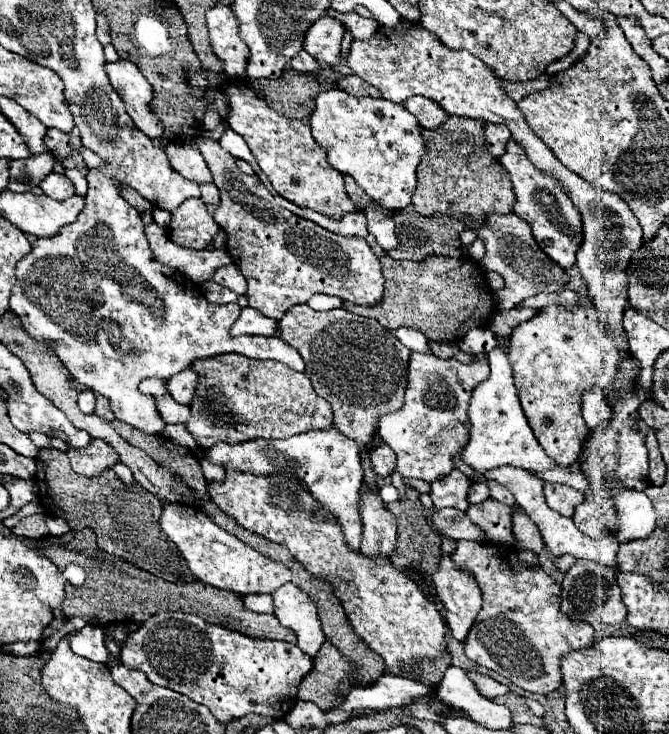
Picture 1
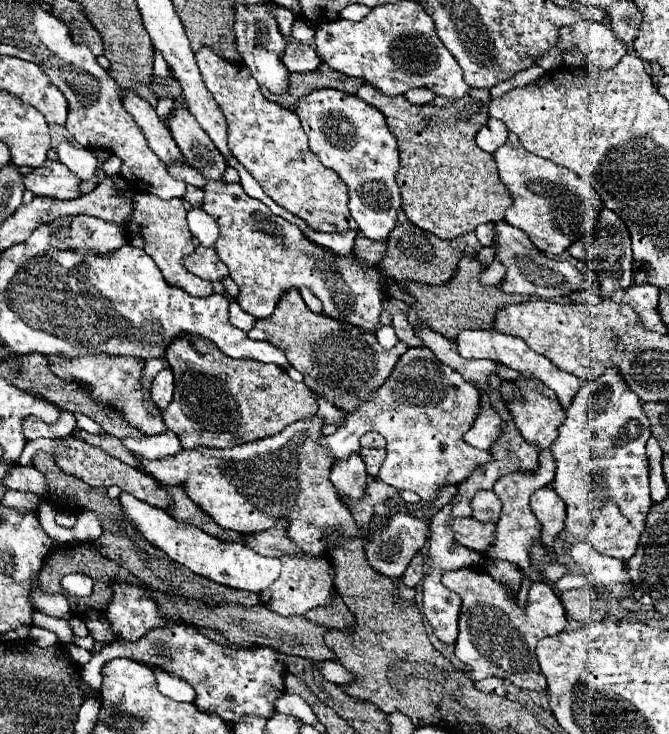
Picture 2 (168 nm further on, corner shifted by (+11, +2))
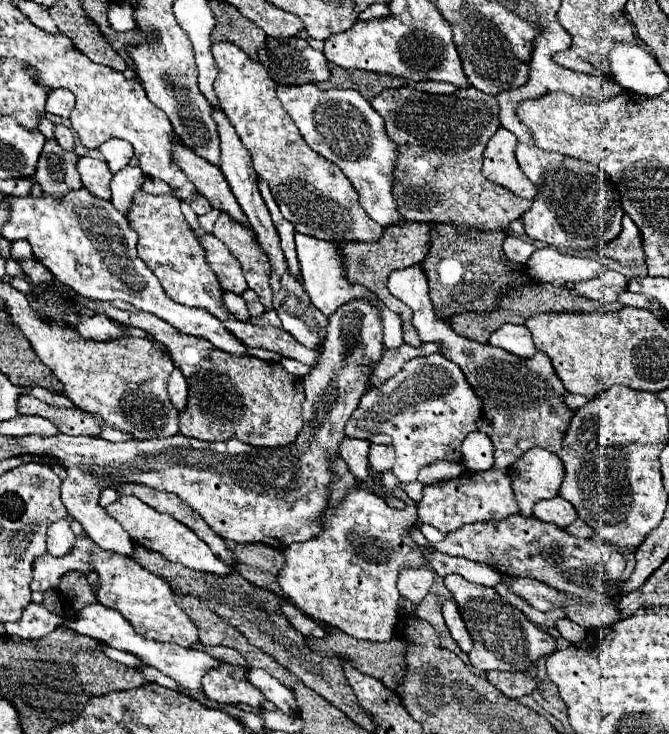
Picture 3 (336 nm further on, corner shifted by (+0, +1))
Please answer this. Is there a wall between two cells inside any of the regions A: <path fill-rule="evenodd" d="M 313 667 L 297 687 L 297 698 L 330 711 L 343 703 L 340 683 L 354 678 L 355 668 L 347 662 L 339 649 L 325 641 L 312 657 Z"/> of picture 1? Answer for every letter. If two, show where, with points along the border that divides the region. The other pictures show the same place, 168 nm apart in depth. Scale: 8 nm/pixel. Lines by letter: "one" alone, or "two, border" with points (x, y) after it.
A: one

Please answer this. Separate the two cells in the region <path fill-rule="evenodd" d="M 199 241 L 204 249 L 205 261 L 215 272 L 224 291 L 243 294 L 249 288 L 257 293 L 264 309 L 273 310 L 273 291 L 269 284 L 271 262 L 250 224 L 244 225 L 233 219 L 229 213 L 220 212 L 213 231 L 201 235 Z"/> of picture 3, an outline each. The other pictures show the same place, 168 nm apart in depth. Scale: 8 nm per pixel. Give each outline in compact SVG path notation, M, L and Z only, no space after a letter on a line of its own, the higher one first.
M220 212L212 235L227 246L239 261L248 288L257 293L263 308L273 310L273 291L269 284L271 262L259 244L250 224L236 221L227 212Z
M212 232L201 235L199 241L204 249L205 261L215 272L222 289L243 294L248 285L238 259L229 252L223 242L212 235Z

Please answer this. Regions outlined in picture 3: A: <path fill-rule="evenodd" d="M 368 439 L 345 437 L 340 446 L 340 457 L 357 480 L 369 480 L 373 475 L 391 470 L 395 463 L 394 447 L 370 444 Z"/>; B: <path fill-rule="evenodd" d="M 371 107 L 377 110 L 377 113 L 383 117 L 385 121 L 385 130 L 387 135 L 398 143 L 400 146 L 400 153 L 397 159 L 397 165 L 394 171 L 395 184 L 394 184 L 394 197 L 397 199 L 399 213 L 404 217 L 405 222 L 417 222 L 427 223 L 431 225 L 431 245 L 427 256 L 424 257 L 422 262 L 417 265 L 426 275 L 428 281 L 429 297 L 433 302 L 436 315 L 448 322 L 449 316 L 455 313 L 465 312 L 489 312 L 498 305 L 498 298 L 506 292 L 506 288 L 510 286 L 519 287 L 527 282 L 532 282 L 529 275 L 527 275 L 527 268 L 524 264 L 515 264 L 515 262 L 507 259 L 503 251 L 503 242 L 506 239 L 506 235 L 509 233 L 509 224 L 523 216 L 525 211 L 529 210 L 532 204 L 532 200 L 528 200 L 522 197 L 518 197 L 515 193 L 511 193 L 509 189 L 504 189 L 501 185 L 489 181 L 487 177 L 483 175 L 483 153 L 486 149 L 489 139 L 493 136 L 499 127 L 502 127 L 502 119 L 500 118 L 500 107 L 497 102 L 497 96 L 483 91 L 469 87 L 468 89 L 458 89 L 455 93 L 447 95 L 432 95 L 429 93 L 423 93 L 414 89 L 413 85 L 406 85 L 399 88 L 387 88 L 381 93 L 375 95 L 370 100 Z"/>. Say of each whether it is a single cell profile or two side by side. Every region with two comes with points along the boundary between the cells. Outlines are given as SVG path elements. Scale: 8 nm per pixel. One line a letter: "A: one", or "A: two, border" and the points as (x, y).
A: two, border (370, 444), (367, 451), (368, 465), (373, 474)
B: two, border (431, 225), (450, 224), (463, 237), (496, 228), (506, 231)

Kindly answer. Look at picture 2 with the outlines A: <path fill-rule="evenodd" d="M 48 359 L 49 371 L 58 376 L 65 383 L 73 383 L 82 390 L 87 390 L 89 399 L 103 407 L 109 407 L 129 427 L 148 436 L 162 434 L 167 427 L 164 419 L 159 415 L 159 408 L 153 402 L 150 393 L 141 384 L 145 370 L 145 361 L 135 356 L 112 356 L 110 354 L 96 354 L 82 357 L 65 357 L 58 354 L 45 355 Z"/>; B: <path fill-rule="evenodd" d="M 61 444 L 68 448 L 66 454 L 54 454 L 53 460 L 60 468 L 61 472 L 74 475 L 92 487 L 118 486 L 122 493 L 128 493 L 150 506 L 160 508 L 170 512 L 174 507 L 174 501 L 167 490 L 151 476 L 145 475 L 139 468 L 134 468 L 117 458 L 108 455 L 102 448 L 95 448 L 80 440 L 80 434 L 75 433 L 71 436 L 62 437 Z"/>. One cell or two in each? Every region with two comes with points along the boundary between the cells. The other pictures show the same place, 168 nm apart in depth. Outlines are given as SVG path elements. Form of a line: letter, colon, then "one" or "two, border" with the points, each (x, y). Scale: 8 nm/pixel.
A: one
B: one

